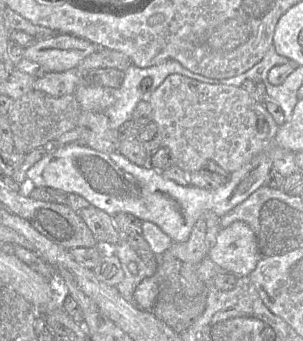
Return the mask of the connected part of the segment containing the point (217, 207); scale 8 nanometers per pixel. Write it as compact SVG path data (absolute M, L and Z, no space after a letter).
M51 146L49 151L26 173L36 187L50 187L67 194L78 194L90 205L113 216L128 213L141 221L156 224L173 243L184 242L191 234L196 221L206 212L213 212L219 218L245 201L253 192L267 185L272 169L269 154L259 153L240 169L230 175L224 185L208 190L191 185L181 186L166 179L161 172L150 167L141 167L117 150L110 153L96 151L88 146Z

